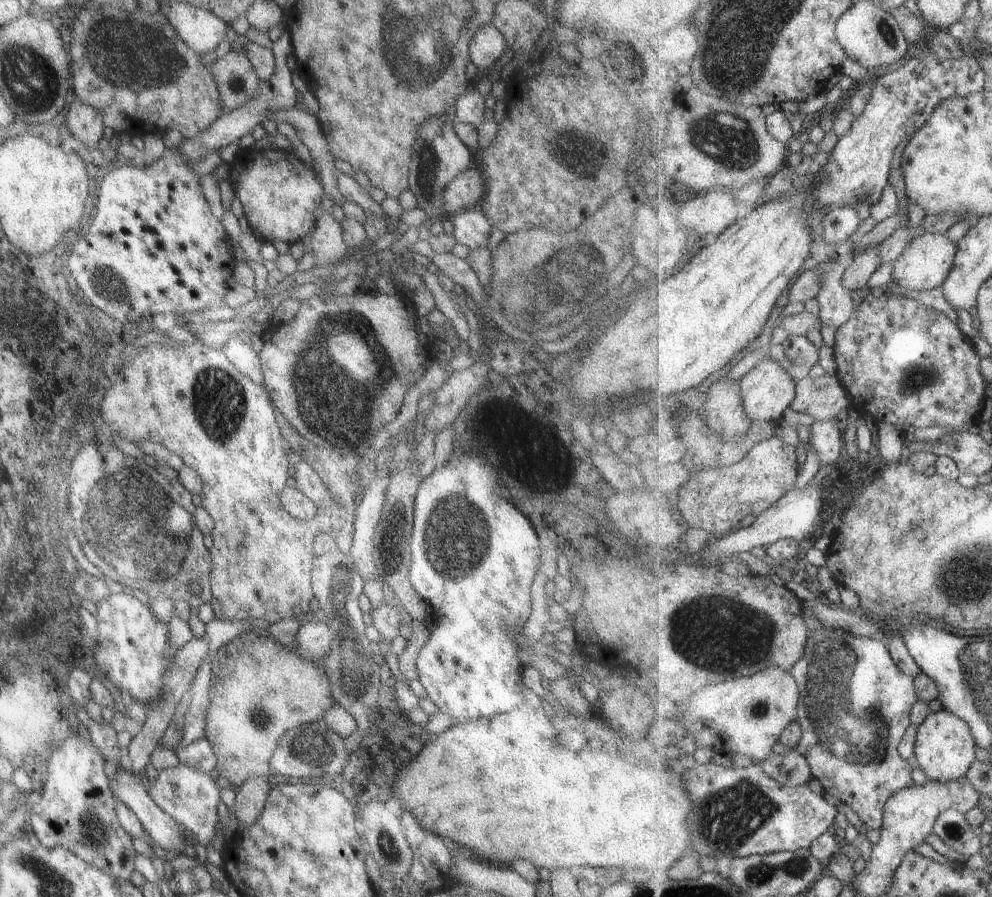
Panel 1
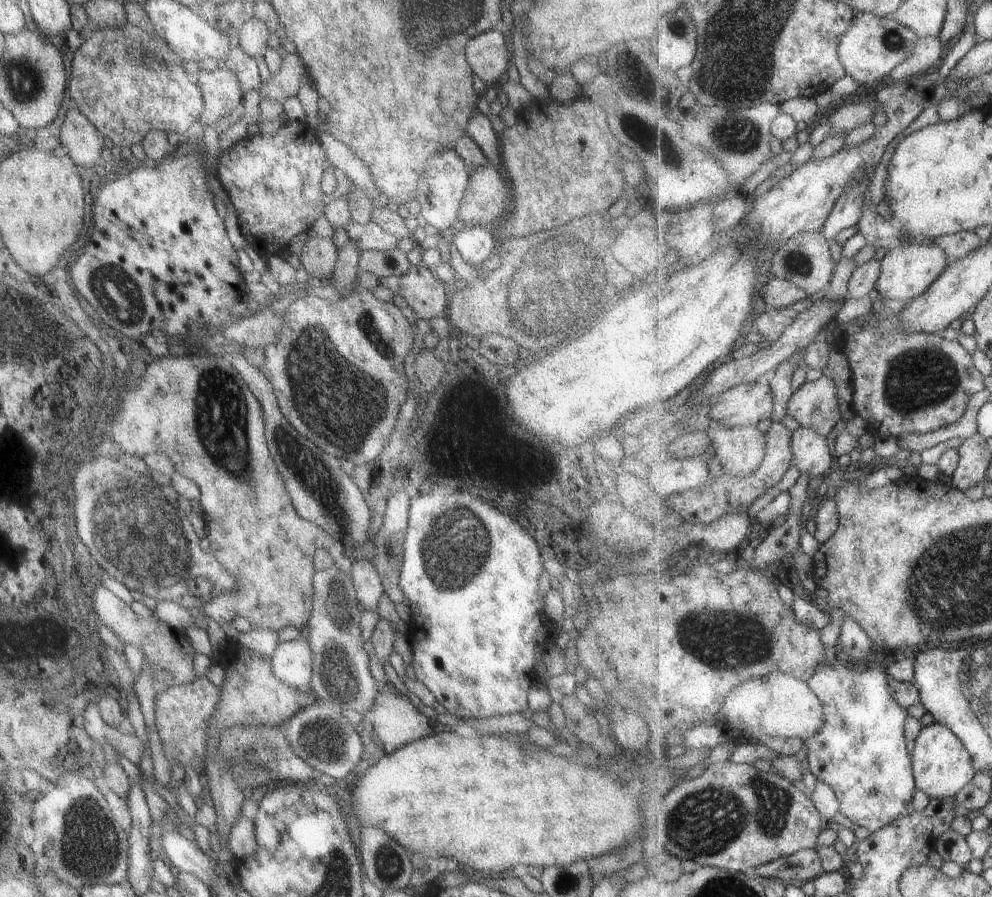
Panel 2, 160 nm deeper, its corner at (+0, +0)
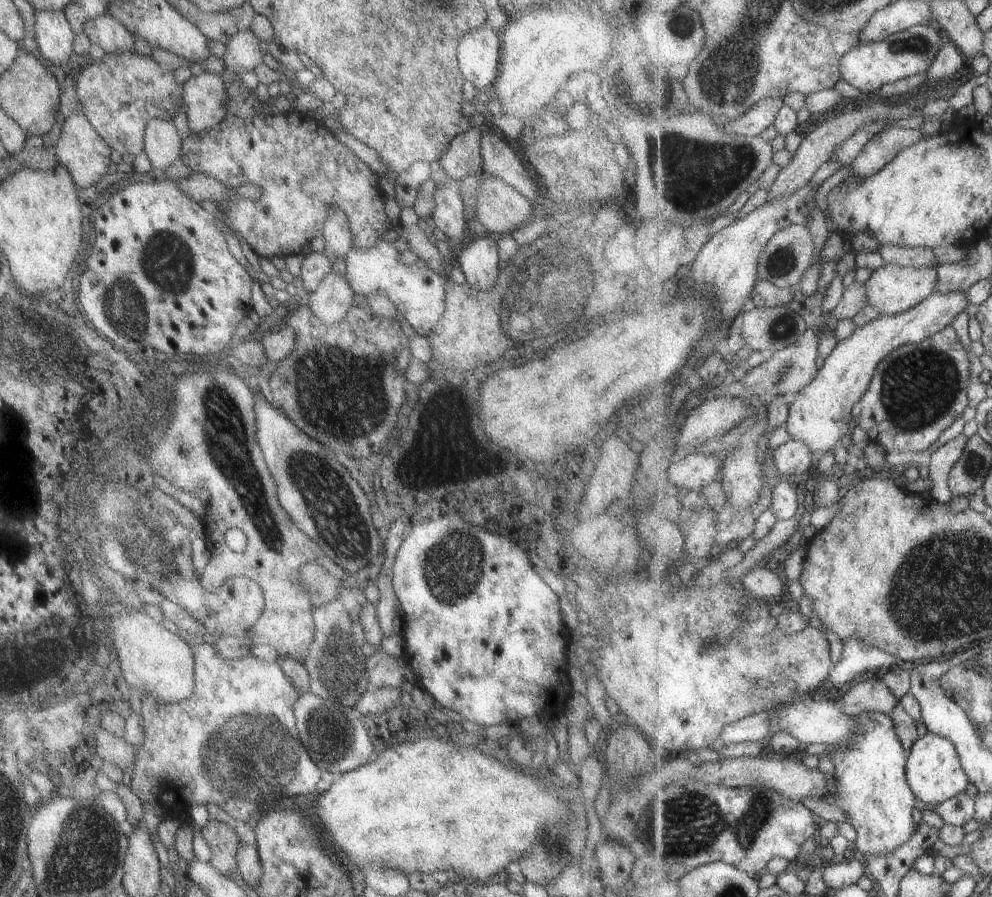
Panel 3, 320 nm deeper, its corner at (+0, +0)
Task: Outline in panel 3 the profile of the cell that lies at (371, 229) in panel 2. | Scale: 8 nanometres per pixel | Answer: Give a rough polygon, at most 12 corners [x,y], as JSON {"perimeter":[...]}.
{"perimeter":[[380,239],[352,244],[344,279],[385,293],[419,338],[443,312],[444,281]]}

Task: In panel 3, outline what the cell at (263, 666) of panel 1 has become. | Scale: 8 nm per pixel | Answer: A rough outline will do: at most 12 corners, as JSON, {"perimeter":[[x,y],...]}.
{"perimeter":[[210,816],[200,835],[220,875],[236,870],[233,828]]}

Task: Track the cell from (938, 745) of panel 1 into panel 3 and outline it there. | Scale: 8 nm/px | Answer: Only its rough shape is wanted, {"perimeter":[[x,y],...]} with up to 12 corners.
{"perimeter":[[929,732],[909,749],[917,798],[940,805],[970,782],[956,744]]}

